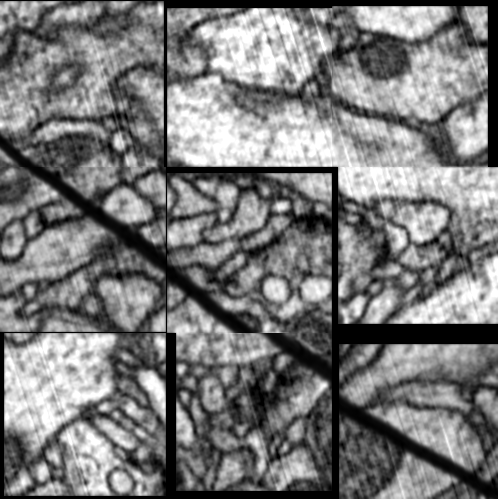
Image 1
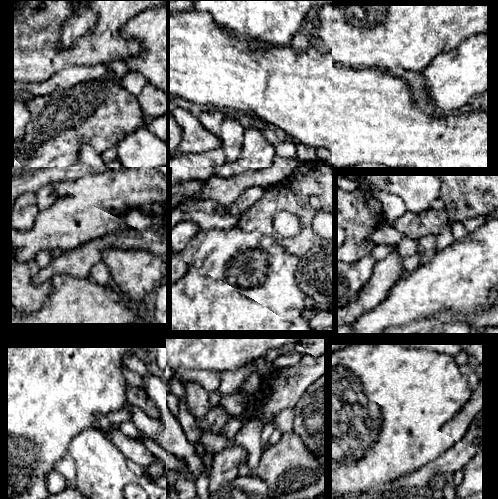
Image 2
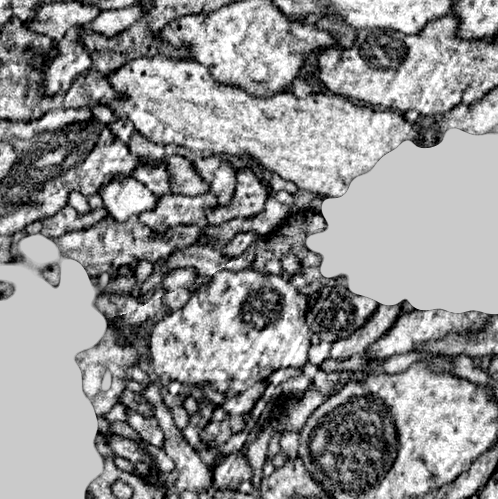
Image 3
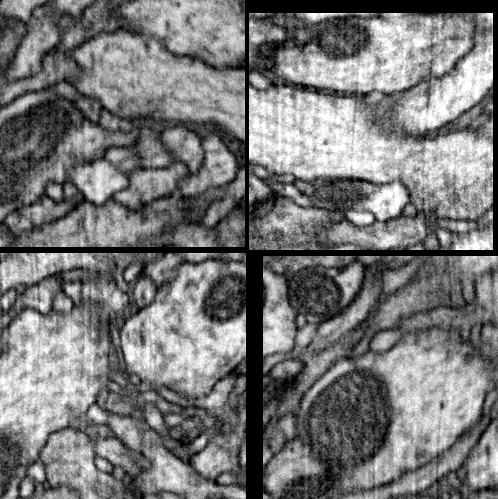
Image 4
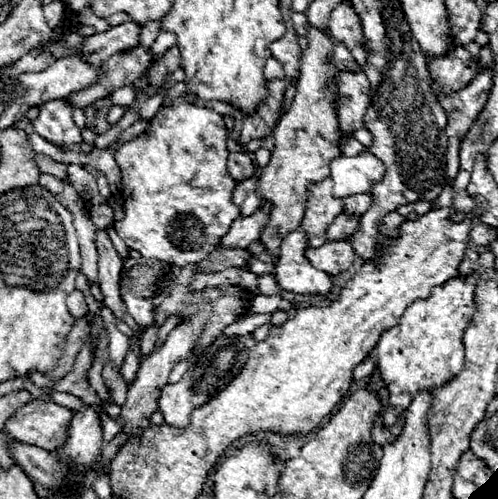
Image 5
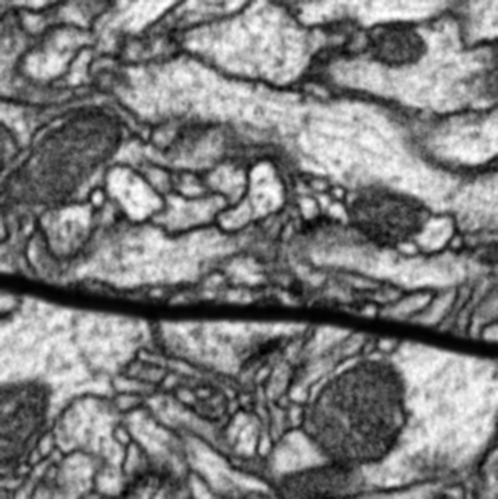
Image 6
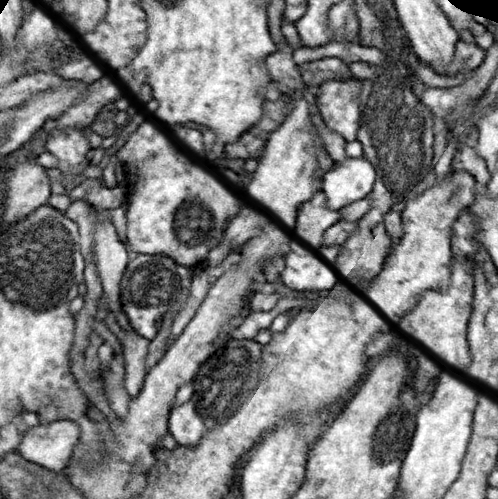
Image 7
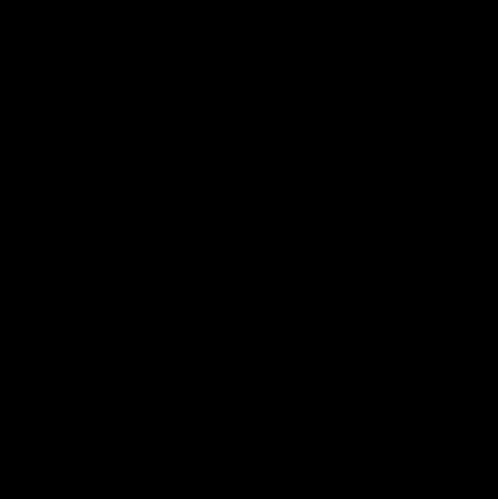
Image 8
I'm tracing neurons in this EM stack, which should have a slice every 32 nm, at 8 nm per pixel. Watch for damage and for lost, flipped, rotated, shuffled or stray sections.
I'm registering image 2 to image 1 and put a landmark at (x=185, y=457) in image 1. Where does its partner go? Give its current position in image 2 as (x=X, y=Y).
(x=178, y=464)

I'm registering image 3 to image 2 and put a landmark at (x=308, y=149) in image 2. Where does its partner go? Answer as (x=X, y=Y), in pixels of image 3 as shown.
(x=302, y=193)

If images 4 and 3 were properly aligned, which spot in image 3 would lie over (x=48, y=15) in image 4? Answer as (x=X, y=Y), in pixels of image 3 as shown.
(x=82, y=37)

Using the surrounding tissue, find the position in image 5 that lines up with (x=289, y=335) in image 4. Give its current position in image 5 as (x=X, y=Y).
(x=129, y=240)

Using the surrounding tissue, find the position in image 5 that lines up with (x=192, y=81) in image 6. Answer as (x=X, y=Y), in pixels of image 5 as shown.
(x=427, y=270)

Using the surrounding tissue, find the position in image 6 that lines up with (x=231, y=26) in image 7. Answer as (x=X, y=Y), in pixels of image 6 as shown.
(x=44, y=317)

